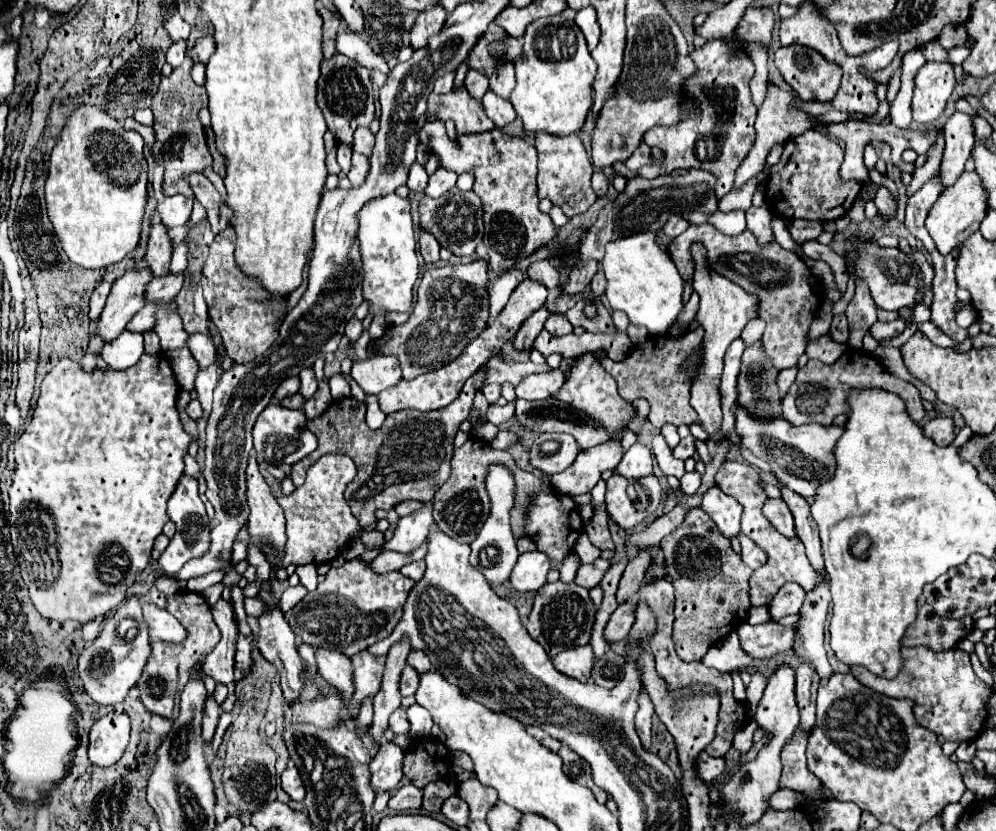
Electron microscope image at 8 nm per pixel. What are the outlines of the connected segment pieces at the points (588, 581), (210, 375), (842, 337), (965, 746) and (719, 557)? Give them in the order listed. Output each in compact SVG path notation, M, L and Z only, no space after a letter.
M596 558L596 562L592 564L582 564L576 572L576 584L584 586L584 588L594 588L596 584L600 584L604 572L610 568L610 560L604 560L604 558Z
M200 370L200 374L196 376L196 392L198 392L198 400L200 400L202 410L204 410L206 416L212 410L212 392L214 392L214 388L218 384L218 378L220 378L218 370L216 372L212 372L212 370L202 372Z
M844 314L834 316L832 326L830 326L830 334L832 334L832 338L836 342L842 342L842 344L848 342L848 322L846 322L846 316Z
M963 742L955 751L960 761L971 763L975 757L976 745L975 742Z
M702 508L688 510L684 522L676 530L672 530L668 536L662 538L660 550L664 552L664 564L668 568L668 578L672 580L676 588L676 604L674 604L676 620L674 620L674 632L672 632L676 654L684 662L702 660L704 654L716 642L720 642L724 636L728 636L732 630L736 630L740 624L746 622L746 616L750 610L748 578L752 570L740 560L740 556L732 552L730 540L718 532L716 524L712 524L712 518Z

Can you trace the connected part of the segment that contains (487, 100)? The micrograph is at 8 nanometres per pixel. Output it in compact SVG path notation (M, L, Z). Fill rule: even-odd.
M486 92L486 96L482 98L484 104L484 112L486 116L496 124L496 128L506 128L508 124L512 124L516 120L516 110L512 108L512 104L508 100L502 100L500 96L496 96L494 92Z

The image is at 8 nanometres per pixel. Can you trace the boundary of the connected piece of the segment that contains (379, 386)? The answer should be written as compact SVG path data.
M378 354L376 358L366 358L352 366L350 376L366 394L380 394L386 388L392 388L400 382L402 372L394 356Z

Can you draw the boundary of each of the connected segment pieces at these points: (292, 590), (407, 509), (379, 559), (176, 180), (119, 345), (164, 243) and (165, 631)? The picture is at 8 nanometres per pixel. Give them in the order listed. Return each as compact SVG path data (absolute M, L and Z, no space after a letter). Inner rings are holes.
M302 584L290 586L290 588L284 590L284 594L282 594L280 602L278 602L278 608L282 610L282 614L286 614L286 612L290 612L306 594L308 594L308 590L306 590Z
M406 500L406 502L400 502L400 504L394 508L394 512L396 512L398 516L406 516L406 514L412 514L414 510L418 510L418 508L422 508L422 502Z
M424 542L420 548L416 548L414 552L408 552L408 554L402 554L402 552L382 552L380 556L376 556L372 562L370 562L370 568L374 572L392 572L392 570L400 570L404 564L410 564L410 562L416 562L416 560L422 560L428 552L428 542Z
M186 58L182 66L178 66L170 76L160 80L158 92L152 98L152 112L154 112L154 132L156 132L156 142L154 142L154 156L164 160L166 170L164 170L164 194L174 196L190 196L190 186L188 186L188 176L192 172L204 172L206 166L212 164L212 154L206 146L206 136L204 136L204 126L198 120L198 110L208 106L208 96L204 86L196 86L192 76L192 60Z
M124 330L116 340L106 342L102 348L104 362L114 370L126 370L140 360L144 354L144 339L142 334Z
M162 224L152 226L146 260L148 260L148 268L152 270L154 276L164 276L168 272L172 250L174 248L172 248L172 240L168 238L168 228L164 228Z
M156 604L144 606L144 618L150 626L152 640L180 644L184 640L184 636L188 636L186 628L168 610L160 610Z

